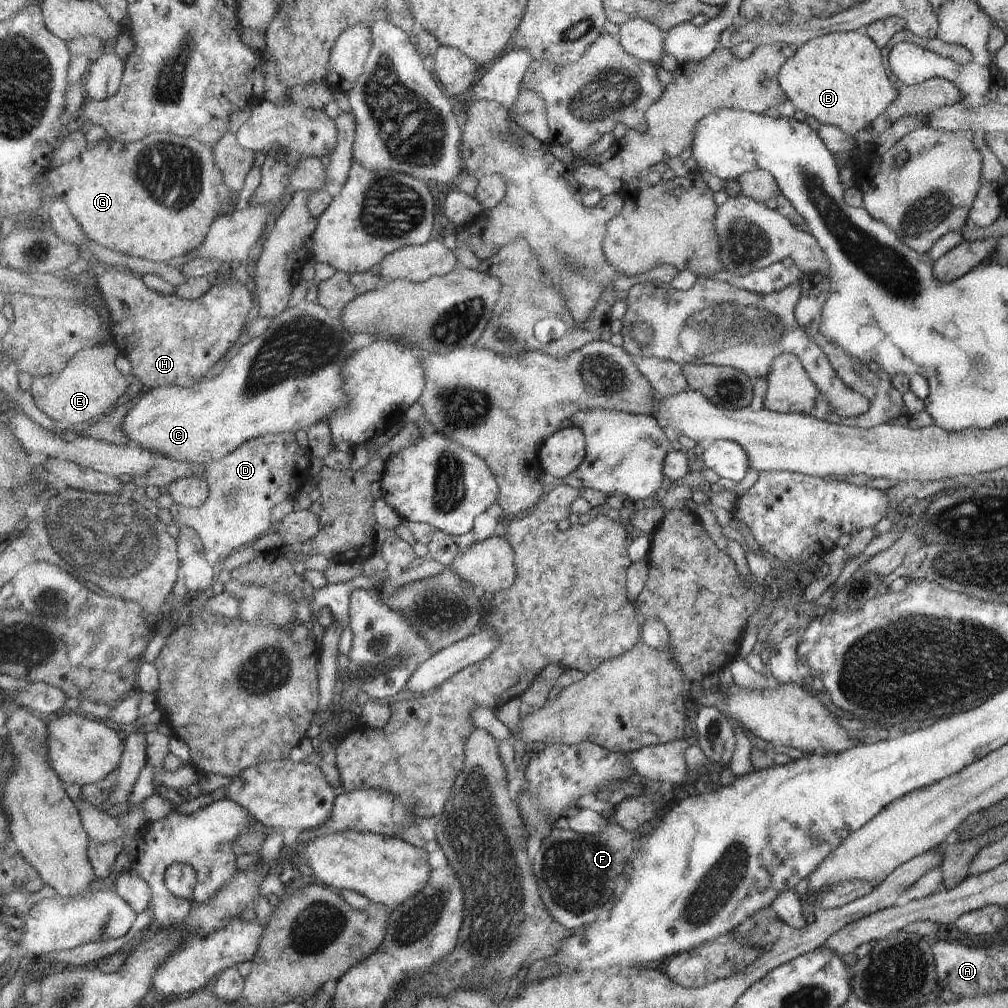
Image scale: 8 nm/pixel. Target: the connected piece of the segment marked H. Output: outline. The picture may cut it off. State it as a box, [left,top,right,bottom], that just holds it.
[99,266,257,391]

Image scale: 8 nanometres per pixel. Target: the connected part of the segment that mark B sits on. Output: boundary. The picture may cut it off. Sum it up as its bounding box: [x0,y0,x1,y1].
[777,31,896,135]

